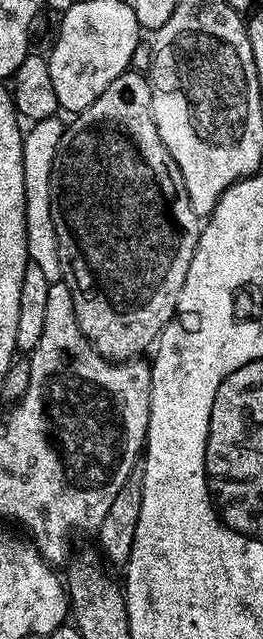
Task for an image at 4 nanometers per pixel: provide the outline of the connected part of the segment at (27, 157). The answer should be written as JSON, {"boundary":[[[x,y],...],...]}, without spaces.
{"boundary":[[[35,121],[29,128],[25,130],[22,139],[24,199],[26,200],[26,256],[29,264],[40,267],[42,274],[53,283],[62,280],[62,268],[56,243],[56,227],[50,206],[52,203],[50,180],[64,125],[41,125]]]}

